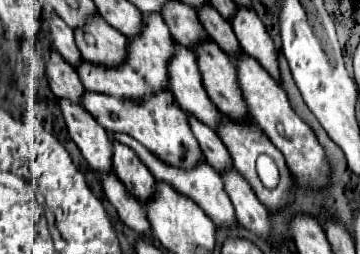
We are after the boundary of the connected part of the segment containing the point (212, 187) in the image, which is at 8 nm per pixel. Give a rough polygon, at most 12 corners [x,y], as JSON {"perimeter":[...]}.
{"perimeter":[[127,134],[129,148],[157,182],[191,198],[215,226],[239,224],[221,176],[207,162],[195,170],[159,162]]}

